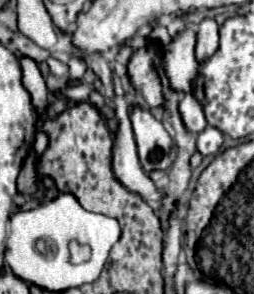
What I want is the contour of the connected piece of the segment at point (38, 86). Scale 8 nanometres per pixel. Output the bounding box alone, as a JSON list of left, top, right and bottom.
[21,57,49,115]

